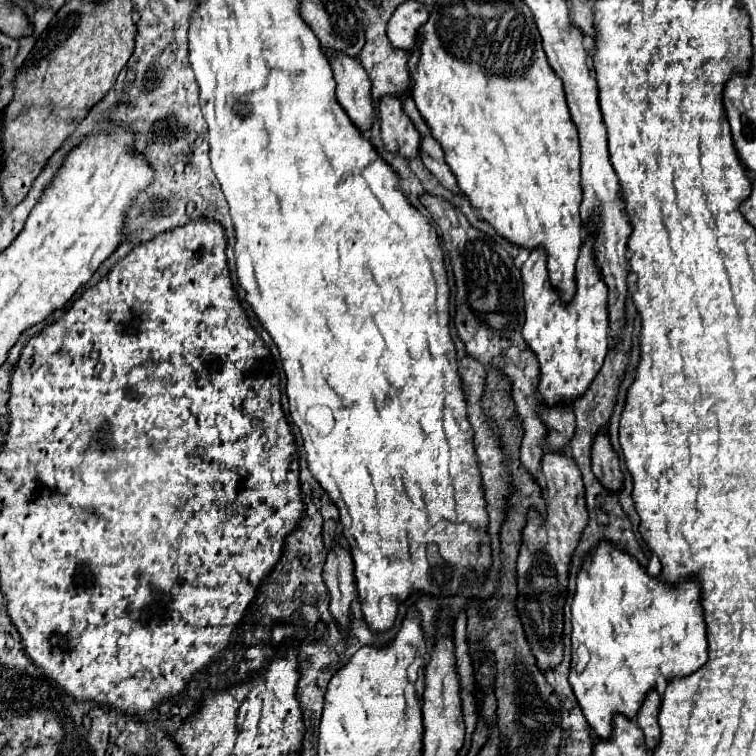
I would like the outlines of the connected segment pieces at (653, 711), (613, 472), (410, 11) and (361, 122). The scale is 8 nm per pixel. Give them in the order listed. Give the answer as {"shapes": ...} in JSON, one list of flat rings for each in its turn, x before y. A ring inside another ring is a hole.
{"shapes":[[[650,691,640,713,636,715,636,723,638,727,644,731,646,737,646,747,650,751,654,751,660,743,660,725,658,725,658,713,660,713,660,695,656,691]],[[600,431,592,445,592,471,594,471,596,479,600,479,600,483,604,483,604,487,608,487,608,491,620,493,624,477,622,477,620,465,618,465,618,455,612,449,606,431]],[[406,1,402,3,392,19,388,21,388,39,396,49,412,51,416,45,418,29,428,21,428,9,426,5,418,1]],[[326,53,334,79,336,79,336,99,348,113,350,121,362,129,370,131,372,129,372,119,376,119,376,109,372,107,372,97,370,97,370,79,360,65,358,59,348,59,348,55,342,53]]]}

